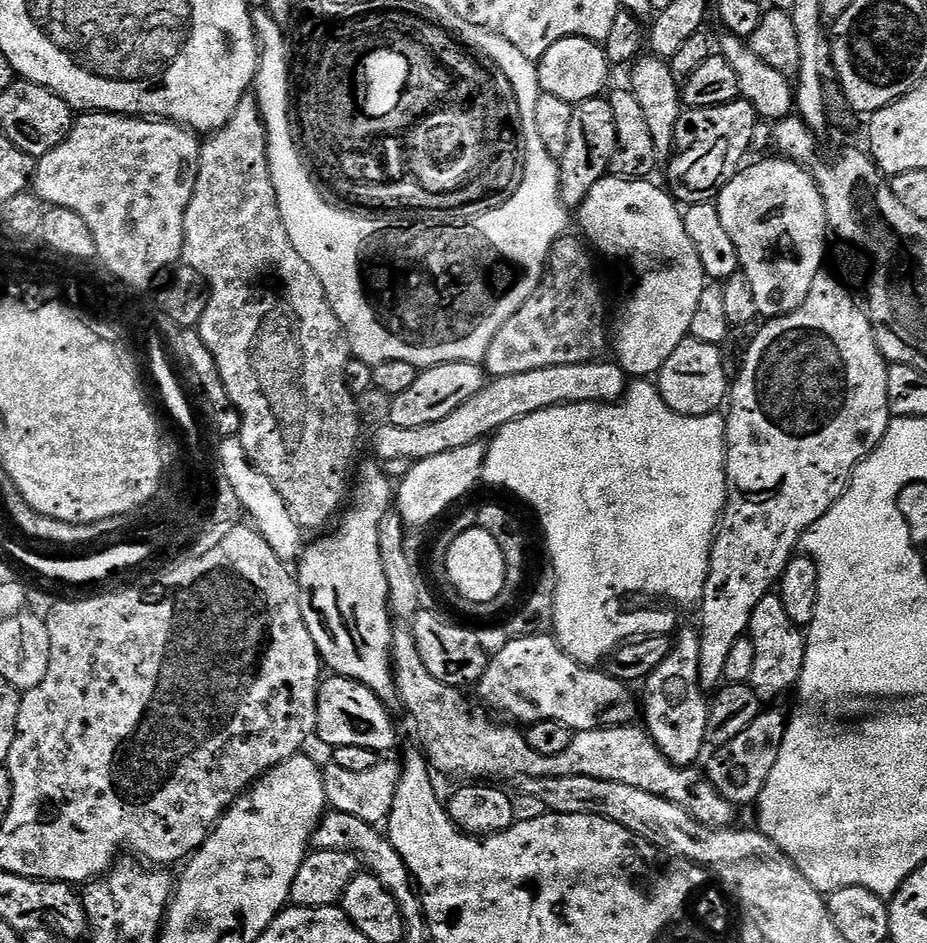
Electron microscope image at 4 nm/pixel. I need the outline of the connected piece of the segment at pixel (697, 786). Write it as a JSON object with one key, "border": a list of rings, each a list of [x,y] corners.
{"border":[[[400,626],[392,634],[392,662],[394,665],[394,675],[396,677],[396,693],[399,701],[404,702],[409,714],[416,719],[416,724],[420,727],[420,736],[424,739],[422,752],[430,761],[431,767],[437,773],[457,772],[464,778],[479,778],[484,782],[504,782],[500,780],[533,780],[534,778],[566,778],[567,776],[585,776],[586,778],[602,778],[606,782],[623,782],[626,786],[638,786],[638,790],[647,790],[650,794],[658,794],[686,810],[707,828],[730,828],[737,823],[737,805],[732,804],[708,780],[703,771],[699,772],[699,767],[679,768],[674,766],[654,746],[654,742],[648,736],[647,731],[640,726],[621,726],[619,728],[599,728],[598,730],[586,730],[577,732],[572,737],[570,746],[562,750],[562,754],[538,754],[538,750],[530,747],[530,742],[526,742],[524,732],[515,723],[503,722],[499,724],[483,707],[475,708],[470,701],[464,697],[465,693],[461,689],[450,686],[446,682],[438,682],[430,670],[422,662],[422,654],[418,654],[416,639],[412,636],[407,627]]]}

